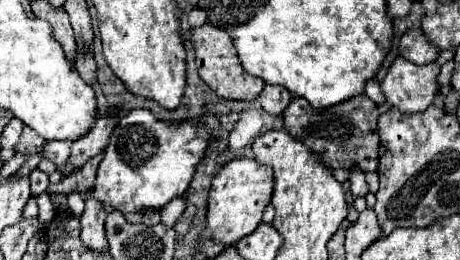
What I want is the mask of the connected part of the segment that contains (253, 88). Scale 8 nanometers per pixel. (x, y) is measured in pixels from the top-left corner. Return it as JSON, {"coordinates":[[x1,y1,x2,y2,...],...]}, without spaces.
{"coordinates":[[205,23,201,27,191,29,191,41,193,41,193,49,195,49,195,65,199,69,199,77,219,97,223,97,223,99,241,99,241,101,257,99,257,95,261,93,265,81,243,71,243,67,239,63,239,57,237,57,237,51,233,47,233,41,231,41,231,37,227,37,227,33,223,33,215,25]]}

